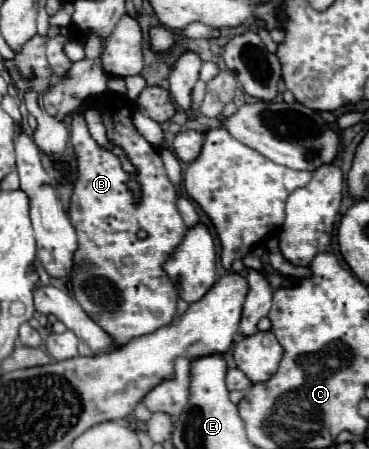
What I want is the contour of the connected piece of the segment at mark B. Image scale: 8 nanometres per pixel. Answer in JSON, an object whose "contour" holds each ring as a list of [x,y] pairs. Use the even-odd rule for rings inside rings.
{"contour":[[[105,96],[101,102],[107,102],[107,106],[95,106],[95,108],[101,110],[101,114],[103,114],[103,126],[107,126],[107,138],[111,138],[111,142],[115,142],[115,146],[119,146],[125,152],[127,160],[135,166],[135,172],[123,170],[121,158],[117,154],[111,154],[109,150],[103,150],[103,146],[99,146],[91,138],[91,134],[87,130],[87,122],[83,122],[83,114],[73,114],[69,142],[77,156],[79,174],[73,184],[69,220],[75,226],[79,246],[73,254],[75,268],[73,268],[71,276],[67,278],[65,286],[67,286],[69,294],[79,302],[79,306],[83,306],[83,310],[87,310],[87,314],[91,314],[91,318],[95,318],[95,322],[99,322],[99,326],[103,326],[103,330],[107,330],[107,334],[111,334],[111,338],[115,338],[115,348],[121,348],[129,340],[139,338],[143,334],[151,334],[173,322],[175,304],[179,300],[179,294],[177,294],[175,284],[163,272],[161,264],[175,250],[175,246],[179,246],[187,226],[183,224],[183,220],[175,208],[177,190],[165,174],[159,150],[153,148],[139,134],[139,130],[133,124],[133,118],[131,118],[133,112],[129,108],[125,108],[125,102],[121,98]],[[131,180],[137,182],[137,186],[139,186],[139,200],[137,200],[137,192],[129,188]],[[139,230],[145,230],[149,236],[145,240],[139,240],[137,238]],[[127,256],[133,258],[133,264],[129,264],[129,266],[123,264],[123,258],[127,258]]]}

